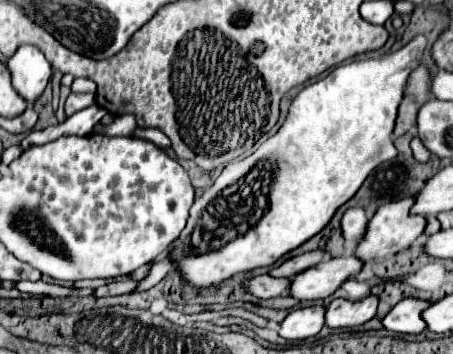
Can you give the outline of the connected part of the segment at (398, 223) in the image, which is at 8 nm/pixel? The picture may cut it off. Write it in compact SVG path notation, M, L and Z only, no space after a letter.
M412 197L402 199L402 201L396 201L396 203L388 203L388 205L380 207L374 213L374 217L370 219L368 231L364 233L362 241L356 245L354 257L360 259L362 263L368 263L372 259L382 259L382 257L388 257L388 255L396 255L402 249L406 249L410 243L414 243L422 235L422 231L426 227L426 219L408 215L410 207L412 207Z

